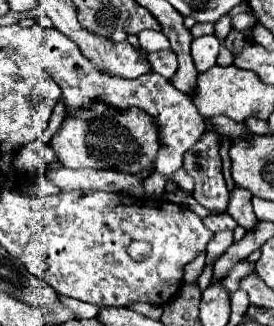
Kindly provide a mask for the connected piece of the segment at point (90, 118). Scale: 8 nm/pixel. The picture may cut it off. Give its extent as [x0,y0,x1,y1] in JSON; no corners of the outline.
[50,103,160,173]

